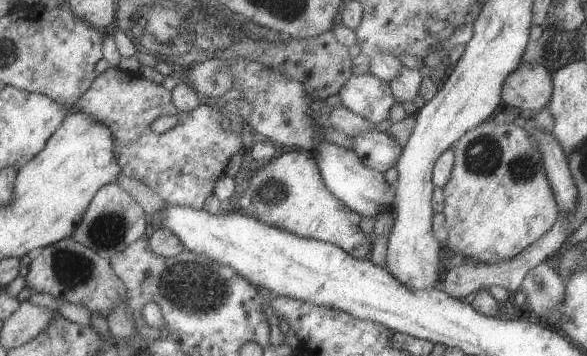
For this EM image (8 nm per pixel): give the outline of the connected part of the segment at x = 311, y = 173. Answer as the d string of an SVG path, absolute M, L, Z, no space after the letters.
M285 150L272 159L266 165L263 164L257 171L251 172L251 189L253 189L253 201L256 208L255 217L277 227L282 227L304 238L313 238L324 242L331 242L342 248L352 258L363 259L364 255L372 247L372 239L368 238L359 227L361 216L348 208L342 200L337 199L323 183L322 176L318 171L315 157L301 150Z

